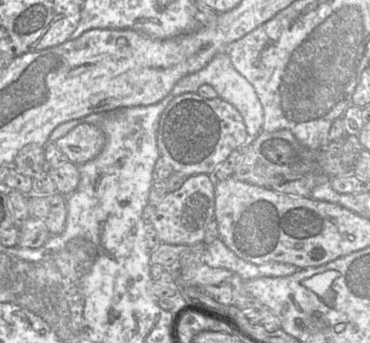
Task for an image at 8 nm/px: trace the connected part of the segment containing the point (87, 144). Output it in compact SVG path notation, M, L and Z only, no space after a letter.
M81 123L55 141L67 159L78 166L97 157L105 143L102 129L91 123Z

